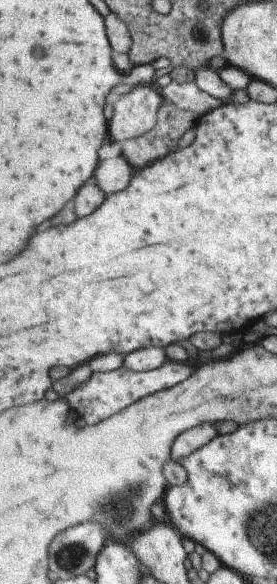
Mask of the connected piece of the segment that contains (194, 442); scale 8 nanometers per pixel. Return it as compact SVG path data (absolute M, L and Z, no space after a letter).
M214 423L201 424L188 429L174 441L174 447L172 448L173 461L181 463L182 459L211 443L219 434L221 433Z

